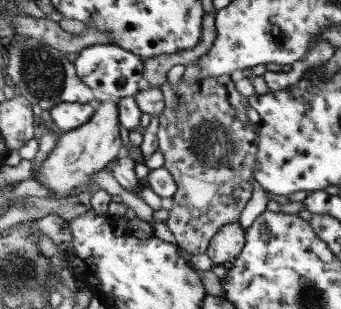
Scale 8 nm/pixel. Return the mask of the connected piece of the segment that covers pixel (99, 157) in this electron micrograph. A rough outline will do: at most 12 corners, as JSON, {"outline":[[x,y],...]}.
{"outline":[[119,104],[61,134],[36,180],[64,198],[110,166],[123,147]]}

